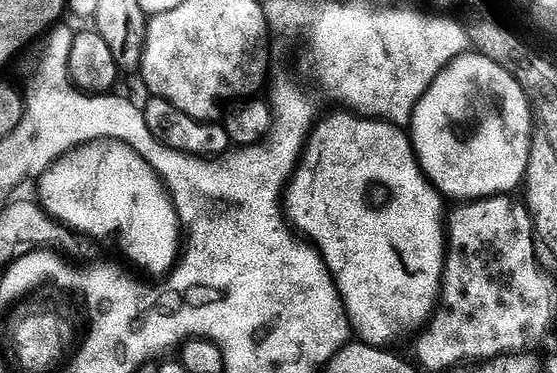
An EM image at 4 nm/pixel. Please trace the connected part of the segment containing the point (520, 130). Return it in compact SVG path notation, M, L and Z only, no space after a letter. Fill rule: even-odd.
M467 50L457 56L449 66L432 82L432 86L422 96L422 100L416 106L414 119L408 125L408 135L413 143L414 152L418 155L418 162L421 171L425 173L426 179L438 189L443 197L451 196L454 200L461 202L483 201L489 197L501 197L503 194L510 194L513 188L521 189L526 179L526 171L529 170L530 148L536 140L533 135L536 129L536 116L532 111L532 100L525 89L522 88L517 77L497 65L490 58L486 58L478 51Z

